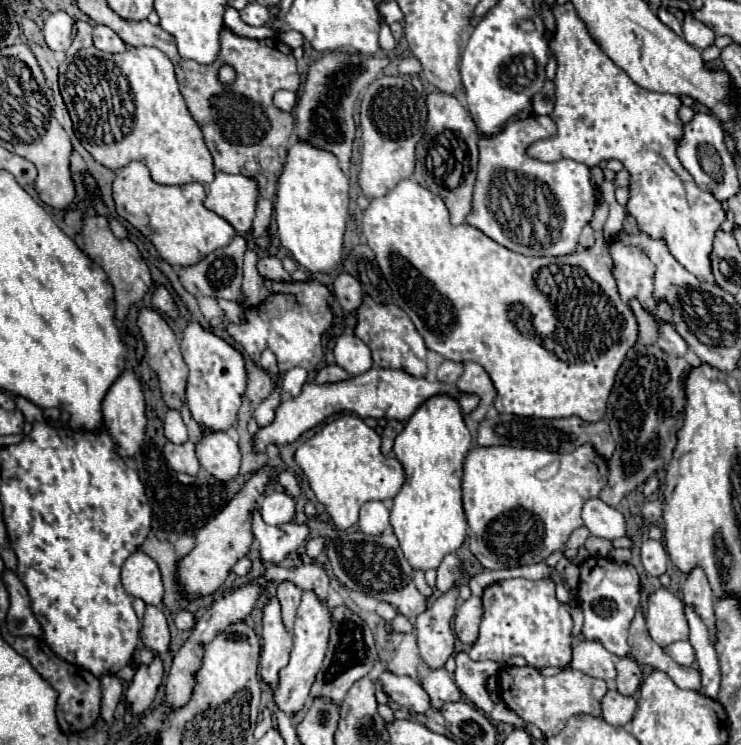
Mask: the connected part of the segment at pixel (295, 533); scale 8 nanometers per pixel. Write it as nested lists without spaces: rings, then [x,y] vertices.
[[[258,510],[252,514],[252,530],[260,548],[260,558],[270,562],[280,562],[286,554],[302,546],[310,536],[310,528],[306,524],[288,522],[282,526],[268,526],[260,518]]]

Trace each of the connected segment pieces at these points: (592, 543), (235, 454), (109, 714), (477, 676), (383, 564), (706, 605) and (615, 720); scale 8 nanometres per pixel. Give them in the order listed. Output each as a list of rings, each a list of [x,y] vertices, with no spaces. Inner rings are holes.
[[[590,536],[584,546],[586,546],[586,550],[588,550],[592,556],[594,556],[594,554],[598,554],[598,556],[608,556],[608,552],[610,552],[610,548],[612,548],[612,542],[610,542],[610,540],[604,540],[604,538]]]
[[[202,432],[196,444],[196,454],[202,464],[216,480],[230,482],[240,470],[238,444],[226,432]]]
[[[102,676],[100,682],[102,682],[102,712],[100,712],[100,718],[106,726],[110,726],[112,720],[114,720],[114,710],[116,710],[118,702],[122,700],[124,686],[122,686],[120,678],[116,678],[116,676]]]
[[[456,652],[456,684],[464,692],[464,696],[484,714],[494,710],[494,702],[486,690],[486,680],[490,674],[498,674],[502,664],[484,660],[474,662],[466,652]]]
[[[350,530],[334,538],[332,542],[328,542],[326,554],[328,554],[328,560],[332,564],[336,578],[346,588],[368,594],[376,600],[390,602],[392,606],[396,606],[400,614],[404,614],[410,620],[414,620],[418,614],[422,614],[422,610],[426,610],[426,598],[418,592],[414,584],[412,566],[406,562],[394,532],[368,536],[368,534],[362,534],[360,530]]]
[[[694,566],[686,574],[686,582],[682,586],[682,596],[684,596],[686,604],[692,604],[698,610],[698,614],[702,616],[702,620],[710,628],[710,636],[714,640],[714,610],[712,610],[714,596],[712,596],[710,582],[700,566]]]
[[[608,690],[602,698],[602,718],[614,726],[624,726],[636,712],[636,700],[622,696],[618,690]]]

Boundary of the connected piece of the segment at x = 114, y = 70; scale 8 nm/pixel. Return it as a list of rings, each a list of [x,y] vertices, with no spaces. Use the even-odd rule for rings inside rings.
[[[98,48],[80,50],[60,64],[60,92],[74,122],[74,132],[82,146],[96,162],[110,170],[126,166],[130,160],[140,160],[148,166],[152,180],[158,184],[210,184],[214,180],[214,162],[204,144],[200,126],[190,116],[180,94],[174,64],[158,48],[130,48],[122,54],[106,54]]]

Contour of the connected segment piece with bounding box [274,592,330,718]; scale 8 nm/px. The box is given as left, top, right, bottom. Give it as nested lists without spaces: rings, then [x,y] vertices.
[[[304,592],[302,604],[298,606],[296,624],[294,624],[294,648],[290,654],[288,666],[284,666],[278,674],[278,684],[274,688],[274,704],[288,714],[290,718],[296,716],[304,702],[310,696],[310,688],[314,684],[314,678],[322,666],[326,644],[328,644],[328,632],[330,632],[330,608],[326,602],[320,602],[314,592]]]

